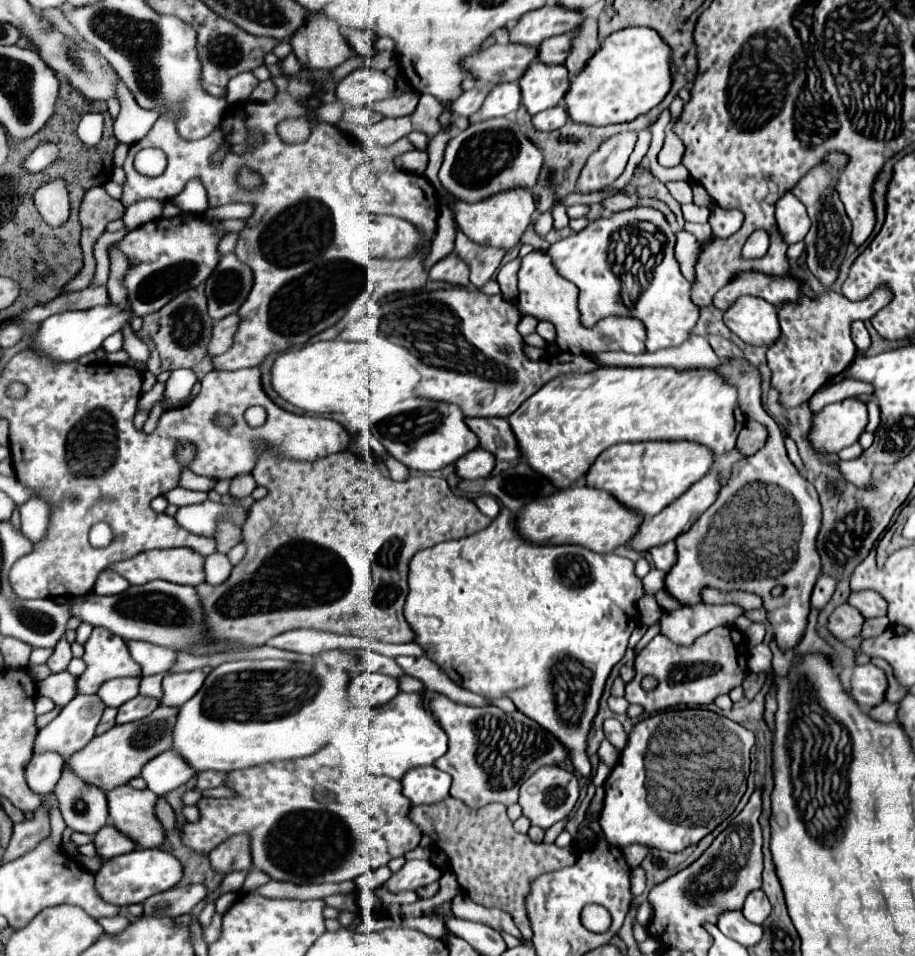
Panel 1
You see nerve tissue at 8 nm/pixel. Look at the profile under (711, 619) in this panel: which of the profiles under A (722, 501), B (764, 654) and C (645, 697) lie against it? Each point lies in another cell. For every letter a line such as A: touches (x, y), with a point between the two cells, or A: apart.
A: touches (692, 604)
B: apart
C: touches (696, 638)

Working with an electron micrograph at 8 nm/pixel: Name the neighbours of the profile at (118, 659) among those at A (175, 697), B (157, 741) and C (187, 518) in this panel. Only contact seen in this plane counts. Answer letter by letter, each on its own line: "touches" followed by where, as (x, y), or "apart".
A: apart
B: apart
C: apart

